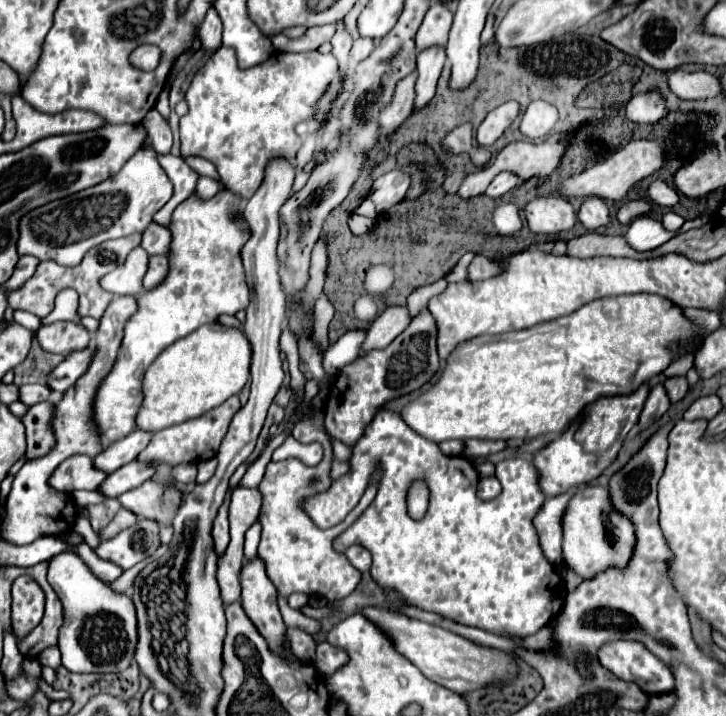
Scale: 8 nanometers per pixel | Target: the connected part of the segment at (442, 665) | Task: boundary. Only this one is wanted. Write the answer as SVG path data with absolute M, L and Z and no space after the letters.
M364 607L360 611L368 621L372 621L378 629L386 631L390 641L394 643L396 651L402 653L410 663L418 665L418 669L434 683L454 691L466 693L478 687L486 687L492 681L510 681L516 675L516 665L512 663L510 655L498 649L476 645L456 633L440 629L430 623L422 623L404 615L402 611L382 609L382 607Z

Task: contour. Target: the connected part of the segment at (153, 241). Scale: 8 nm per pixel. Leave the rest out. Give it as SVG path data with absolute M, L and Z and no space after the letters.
M150 223L146 231L142 233L142 243L140 243L148 255L166 255L170 247L170 231L158 223Z

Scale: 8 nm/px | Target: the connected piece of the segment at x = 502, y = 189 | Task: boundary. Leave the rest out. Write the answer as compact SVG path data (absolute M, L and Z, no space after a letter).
M508 171L498 173L498 175L492 179L492 183L488 185L486 195L488 195L488 197L500 197L500 195L508 193L510 189L514 189L518 183L520 183L520 179L518 179L514 173L508 173Z

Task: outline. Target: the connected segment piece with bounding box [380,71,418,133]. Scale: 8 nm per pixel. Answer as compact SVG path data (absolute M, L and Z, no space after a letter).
M416 71L406 75L406 79L402 79L402 83L398 83L398 87L394 89L394 99L382 107L382 119L380 119L380 127L384 133L394 131L408 113L412 113L414 109L414 85L416 85Z

